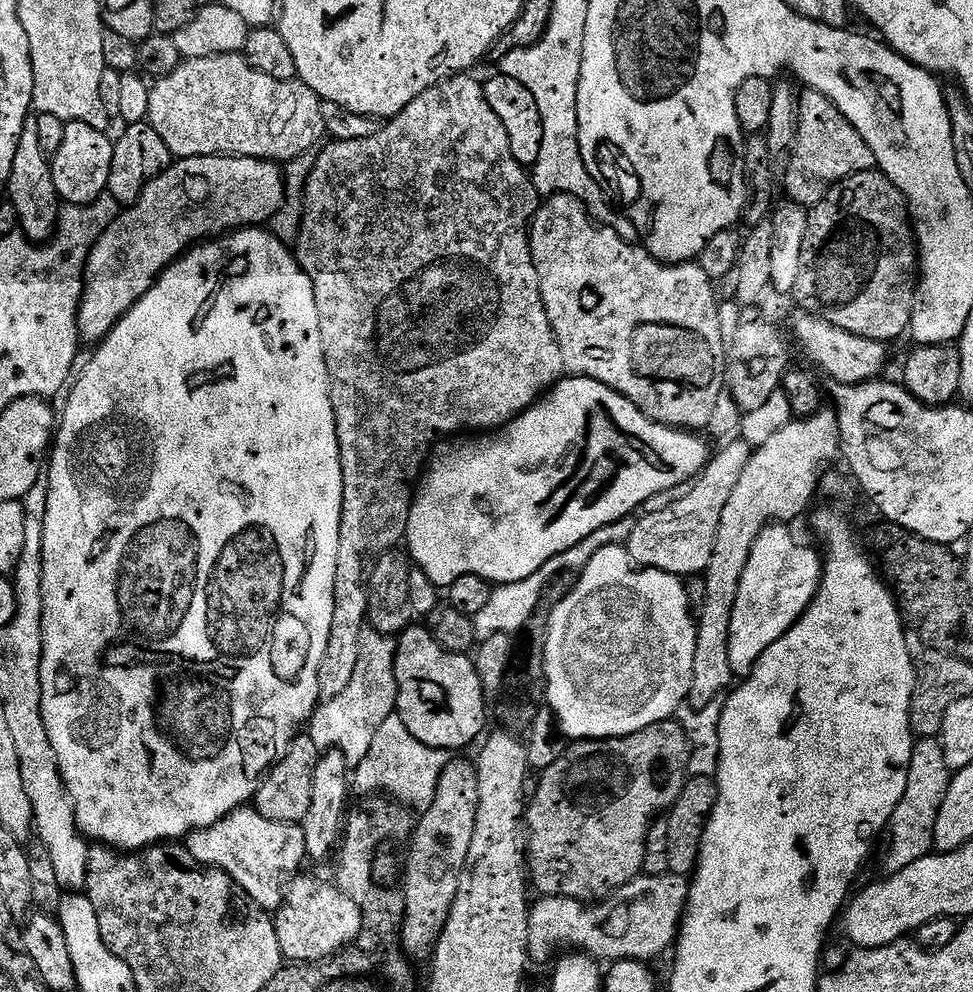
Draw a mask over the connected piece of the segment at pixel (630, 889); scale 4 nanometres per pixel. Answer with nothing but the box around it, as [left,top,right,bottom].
[528,874,689,962]

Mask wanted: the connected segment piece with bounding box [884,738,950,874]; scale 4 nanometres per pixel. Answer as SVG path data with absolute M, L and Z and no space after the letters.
M920 738L913 743L910 770L906 778L906 793L902 802L895 807L890 825L892 845L888 848L888 857L884 860L885 873L901 872L906 866L918 862L933 851L932 839L937 824L937 812L941 809L942 798L950 779L950 769L946 766L944 748L936 738Z

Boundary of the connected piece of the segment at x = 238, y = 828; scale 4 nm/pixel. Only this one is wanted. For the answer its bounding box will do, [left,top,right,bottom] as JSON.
[186,807,307,910]

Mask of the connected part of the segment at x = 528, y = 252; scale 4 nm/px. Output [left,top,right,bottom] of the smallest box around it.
[294,74,565,697]

